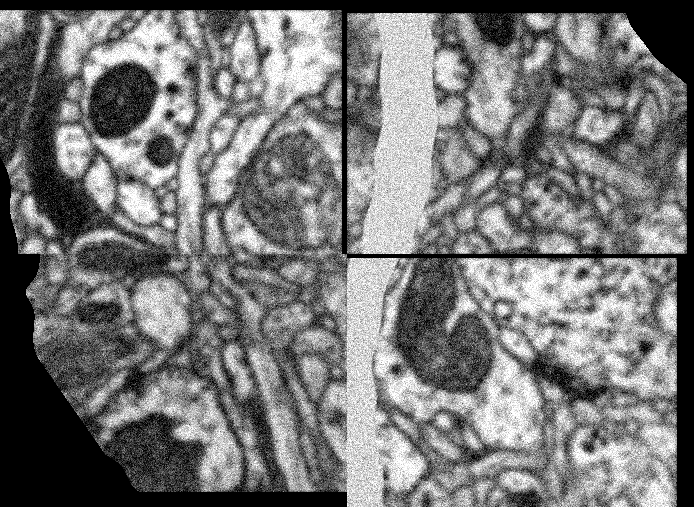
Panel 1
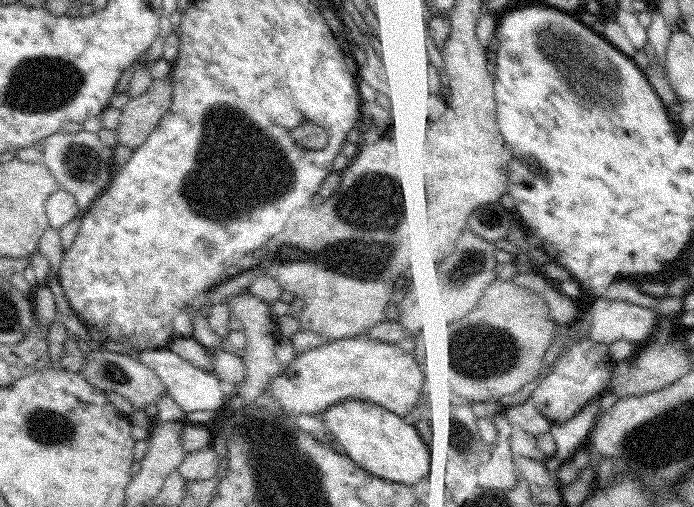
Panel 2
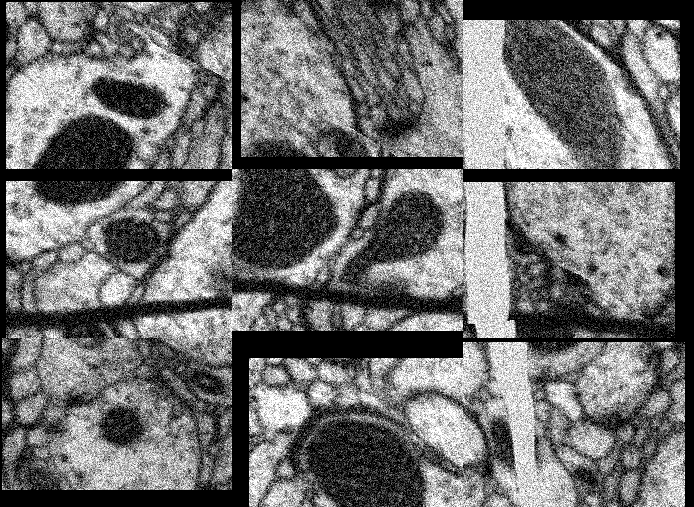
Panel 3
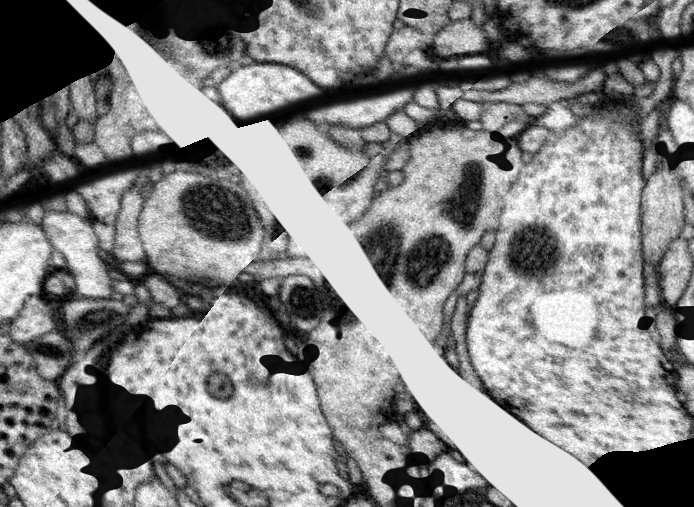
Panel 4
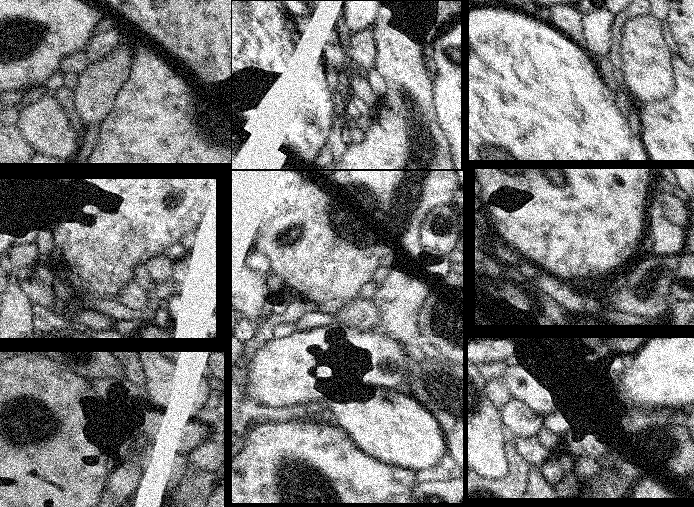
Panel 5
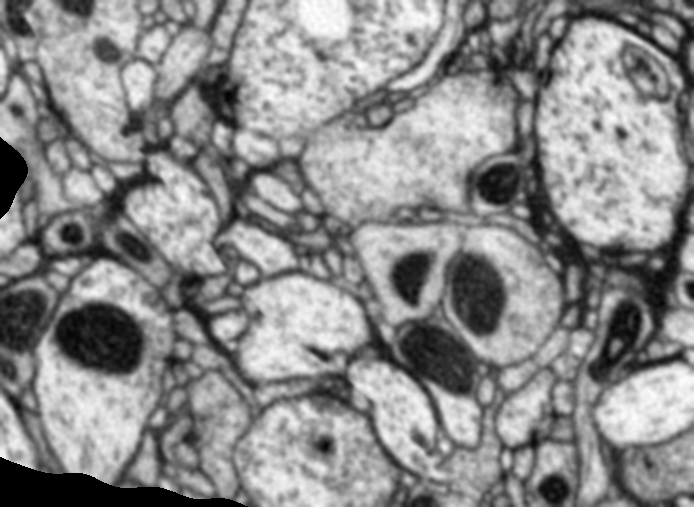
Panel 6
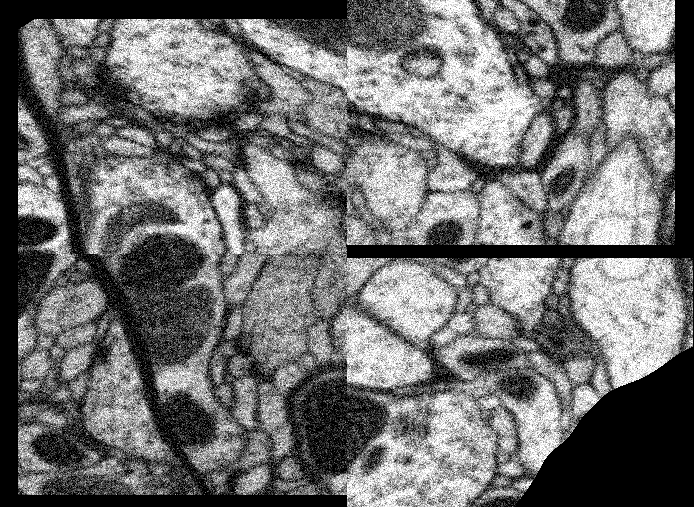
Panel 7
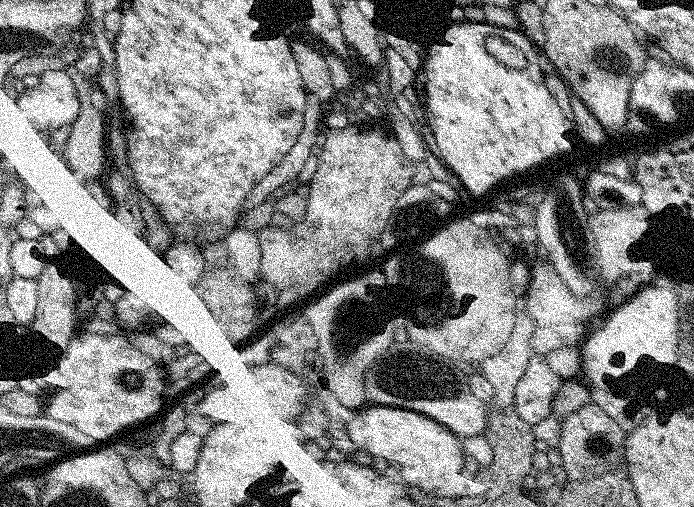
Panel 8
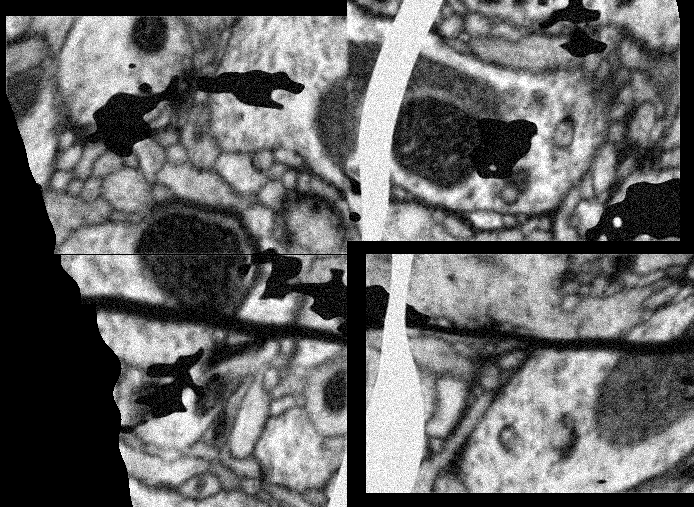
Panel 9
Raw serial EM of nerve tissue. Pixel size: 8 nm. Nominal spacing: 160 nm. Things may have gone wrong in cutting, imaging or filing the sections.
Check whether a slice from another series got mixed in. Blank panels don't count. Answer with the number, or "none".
1

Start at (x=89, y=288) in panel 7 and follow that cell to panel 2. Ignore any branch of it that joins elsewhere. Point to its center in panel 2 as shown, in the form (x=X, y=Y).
(x=80, y=162)

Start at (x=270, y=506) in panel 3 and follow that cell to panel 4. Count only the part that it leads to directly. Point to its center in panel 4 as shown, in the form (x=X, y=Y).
(x=400, y=42)

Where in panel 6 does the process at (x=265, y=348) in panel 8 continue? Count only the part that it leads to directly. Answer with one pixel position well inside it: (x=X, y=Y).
(x=271, y=254)

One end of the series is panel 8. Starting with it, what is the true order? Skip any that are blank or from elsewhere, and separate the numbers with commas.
8, 6, 4, 5, 2, 3, 9, 7

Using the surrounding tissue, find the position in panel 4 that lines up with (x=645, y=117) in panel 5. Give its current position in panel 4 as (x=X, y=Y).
(x=147, y=478)

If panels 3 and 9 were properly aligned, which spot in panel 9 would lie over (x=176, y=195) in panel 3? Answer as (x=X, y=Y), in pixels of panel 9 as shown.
(x=460, y=16)

